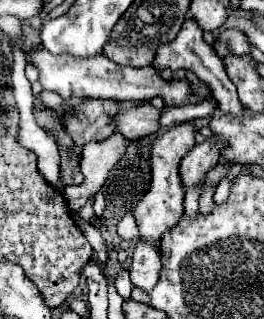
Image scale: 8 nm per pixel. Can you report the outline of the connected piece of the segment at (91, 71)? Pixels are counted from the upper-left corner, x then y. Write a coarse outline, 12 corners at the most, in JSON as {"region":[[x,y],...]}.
{"region":[[28,52],[44,90],[66,106],[82,96],[166,106],[196,104],[186,78],[106,56]]}

